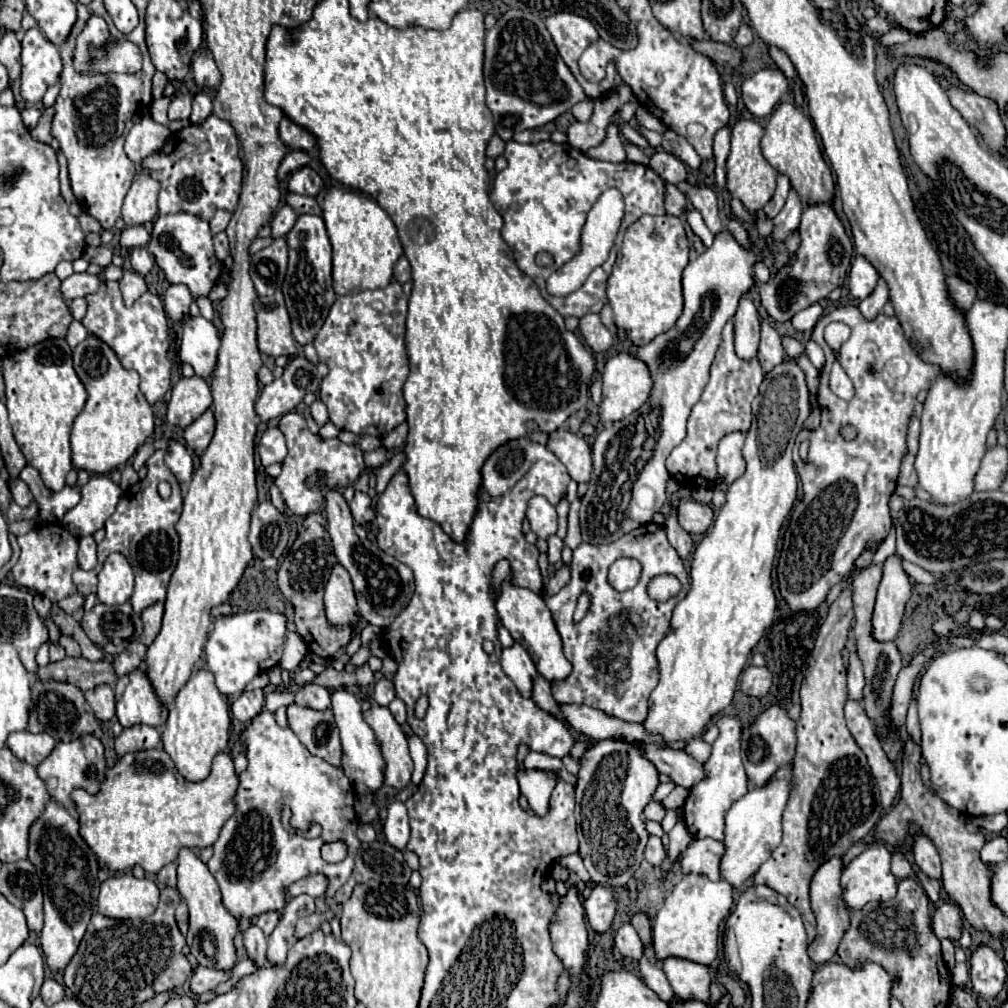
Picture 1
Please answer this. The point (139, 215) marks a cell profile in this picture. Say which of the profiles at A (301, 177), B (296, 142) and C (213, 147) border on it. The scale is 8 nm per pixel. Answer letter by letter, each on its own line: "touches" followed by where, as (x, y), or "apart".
A: apart
B: apart
C: touches (159, 186)

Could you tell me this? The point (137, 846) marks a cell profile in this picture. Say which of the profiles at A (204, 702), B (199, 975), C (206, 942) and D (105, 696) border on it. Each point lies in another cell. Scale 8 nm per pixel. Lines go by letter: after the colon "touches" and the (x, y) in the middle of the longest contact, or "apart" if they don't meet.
A: touches (180, 773)
B: apart
C: touches (184, 847)
D: apart

